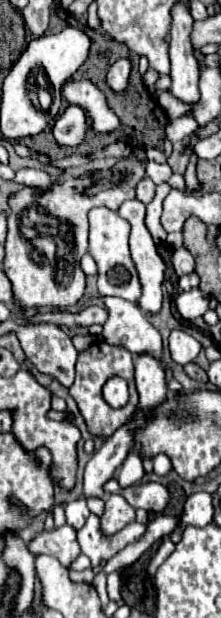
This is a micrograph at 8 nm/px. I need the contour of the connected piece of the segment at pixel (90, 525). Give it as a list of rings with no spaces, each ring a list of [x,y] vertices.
[[[89,514],[85,526],[77,530],[77,540],[81,546],[81,552],[91,560],[91,564],[99,566],[101,560],[109,560],[127,544],[137,542],[145,534],[145,530],[147,530],[147,524],[133,520],[117,534],[107,536],[101,532],[101,520],[95,514]]]

